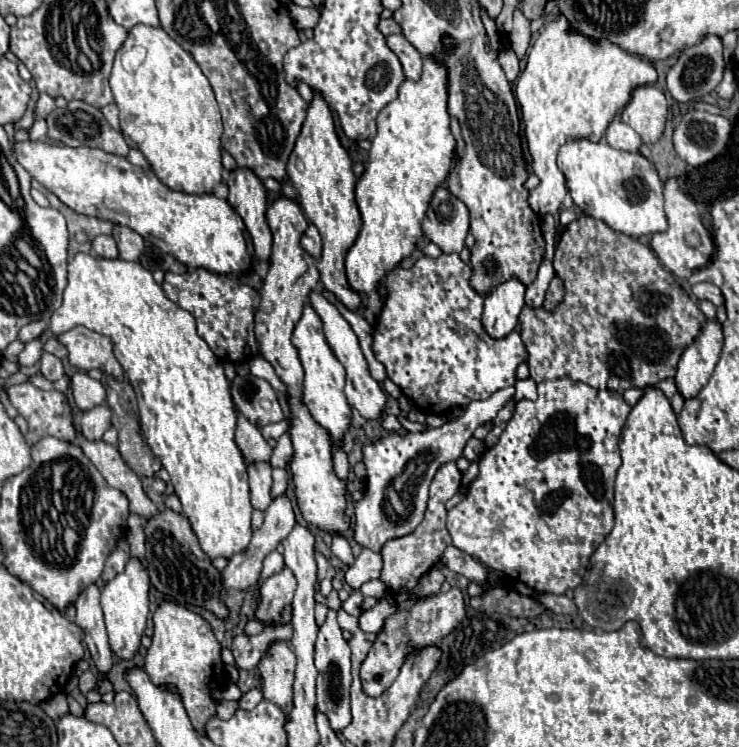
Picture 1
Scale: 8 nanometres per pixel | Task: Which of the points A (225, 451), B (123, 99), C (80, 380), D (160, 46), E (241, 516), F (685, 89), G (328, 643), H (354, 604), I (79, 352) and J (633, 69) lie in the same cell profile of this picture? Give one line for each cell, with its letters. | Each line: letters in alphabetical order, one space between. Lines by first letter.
A E
B D
C
F
G
H
I
J

